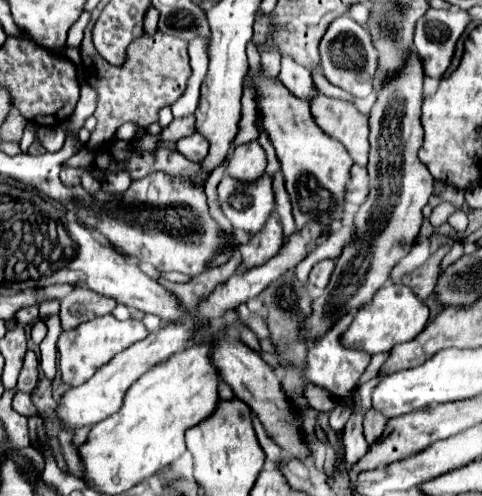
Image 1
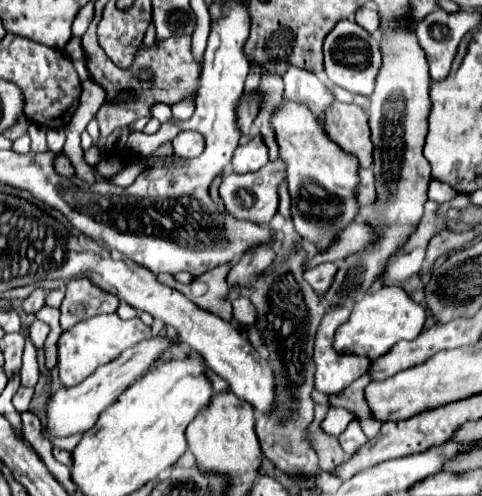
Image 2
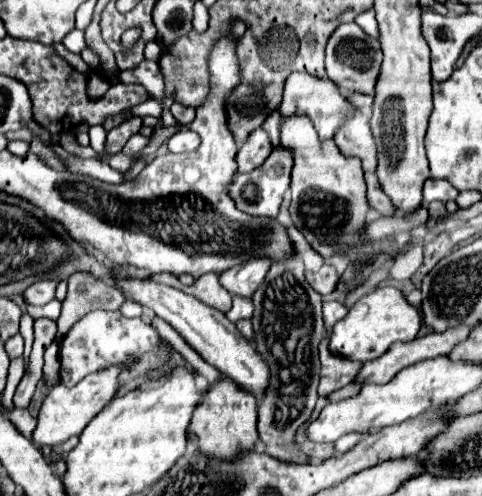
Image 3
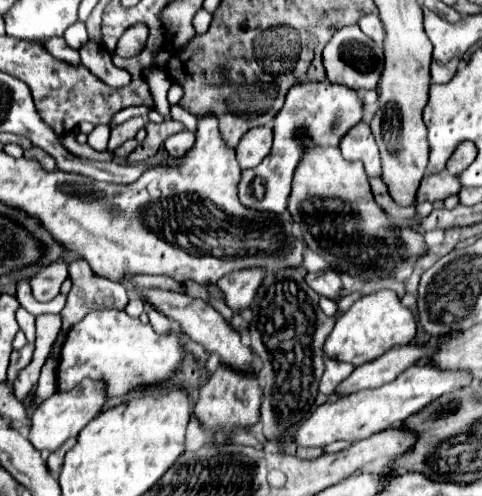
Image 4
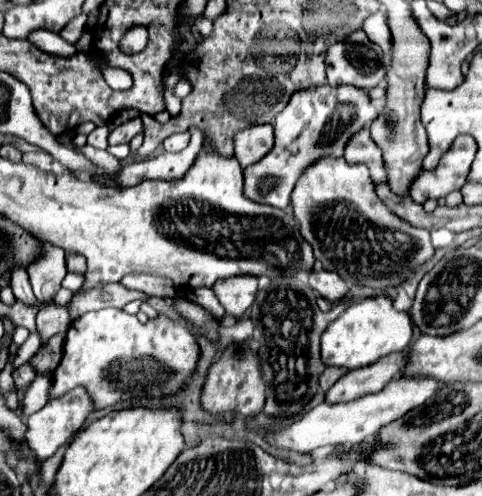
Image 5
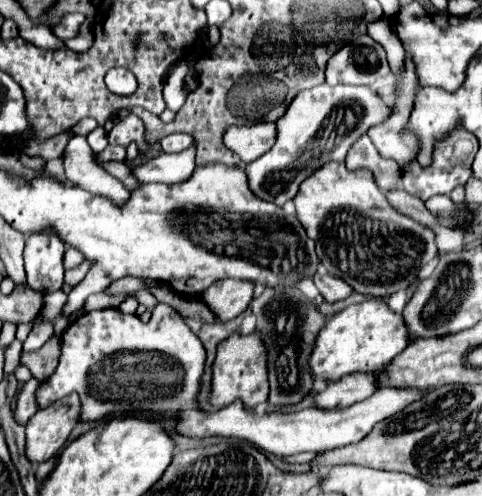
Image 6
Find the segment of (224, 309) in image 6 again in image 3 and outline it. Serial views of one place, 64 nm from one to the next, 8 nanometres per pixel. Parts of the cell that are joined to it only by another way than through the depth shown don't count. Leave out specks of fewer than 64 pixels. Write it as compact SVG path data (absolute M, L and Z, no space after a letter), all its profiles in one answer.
M248 260L248 264L240 264L240 268L232 268L232 272L224 272L224 276L220 276L220 284L232 296L250 298L256 292L256 288L262 284L268 268L270 268L270 260Z

